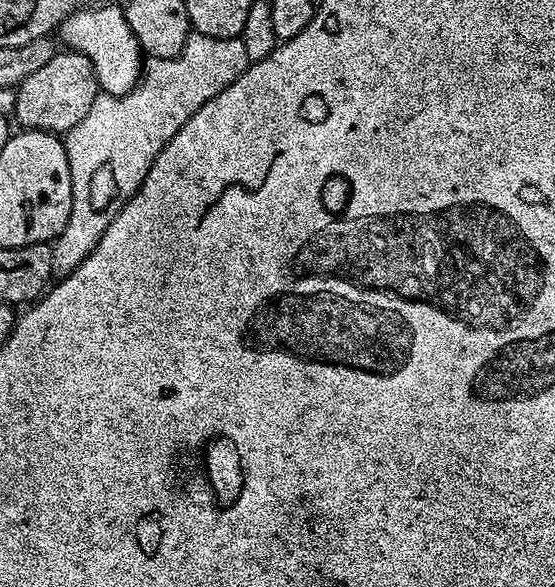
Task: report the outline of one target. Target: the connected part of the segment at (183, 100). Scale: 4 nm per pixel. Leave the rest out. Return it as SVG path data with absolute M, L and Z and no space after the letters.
M189 35L186 46L169 60L147 61L139 84L125 96L101 94L78 126L63 137L70 162L72 205L70 218L52 246L52 275L69 276L98 246L106 226L139 190L154 158L186 126L189 118L210 98L222 94L248 68L246 46L238 38Z

